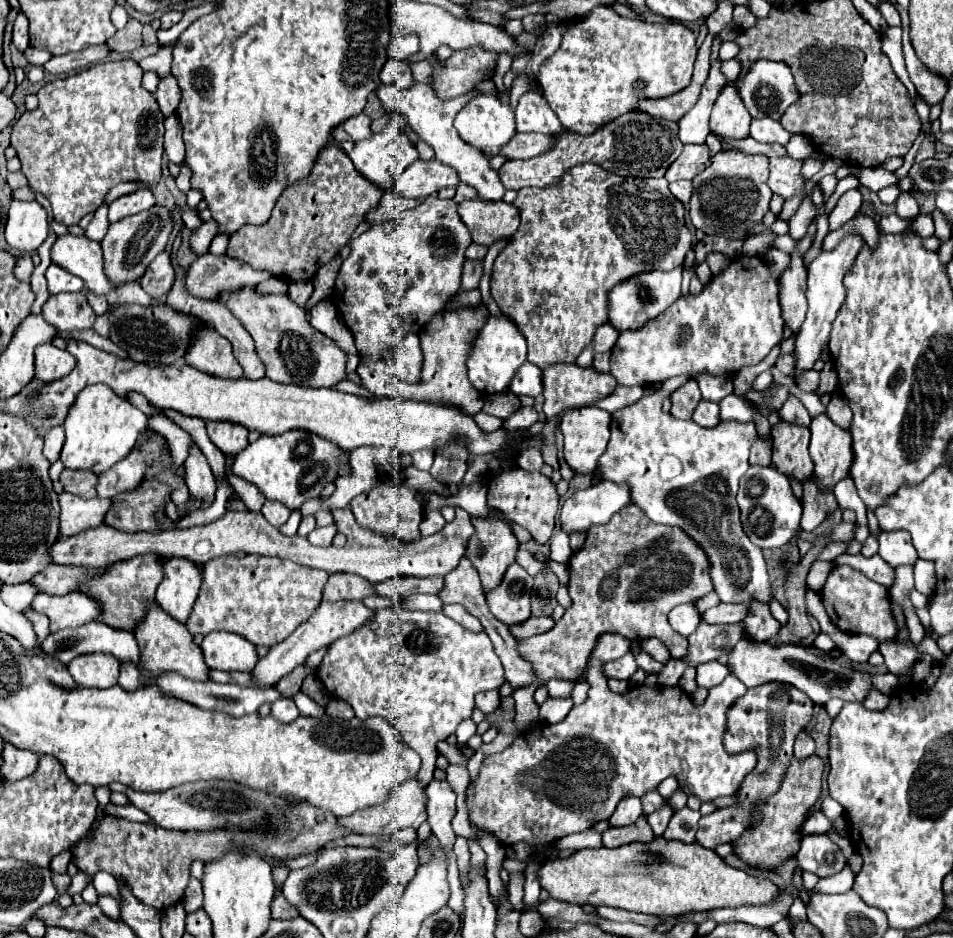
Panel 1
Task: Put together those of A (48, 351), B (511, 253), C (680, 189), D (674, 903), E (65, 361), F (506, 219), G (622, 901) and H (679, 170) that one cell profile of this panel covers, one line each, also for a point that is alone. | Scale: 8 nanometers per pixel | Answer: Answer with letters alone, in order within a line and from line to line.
A E
B
C
D G
F
H

